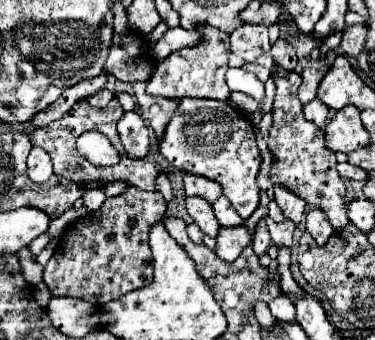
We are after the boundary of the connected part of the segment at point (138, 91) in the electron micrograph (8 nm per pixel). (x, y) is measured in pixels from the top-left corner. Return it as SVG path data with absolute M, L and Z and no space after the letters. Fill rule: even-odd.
M134 82L132 86L134 86L134 96L138 100L138 106L142 110L142 118L150 122L150 126L154 128L156 140L160 142L166 126L170 124L170 118L174 116L174 108L178 108L178 100L148 96L146 82Z

